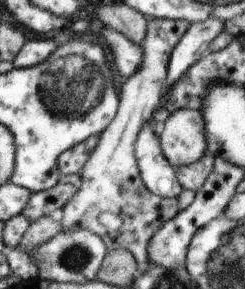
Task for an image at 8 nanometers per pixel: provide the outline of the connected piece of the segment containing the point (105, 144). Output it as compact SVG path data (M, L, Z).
M162 18L147 19L145 35L140 44L140 50L143 52L143 60L140 67L132 76L128 76L120 86L119 110L116 116L111 120L110 126L101 134L94 150L88 156L88 160L80 170L82 182L80 183L80 192L66 204L59 214L63 230L66 232L76 232L76 230L88 230L92 234L97 234L106 246L108 251L113 249L124 249L132 253L136 259L138 272L148 270L147 245L150 243L152 234L164 224L167 220L174 218L179 211L176 198L164 198L148 192L147 187L140 182L138 174L138 161L135 157L135 141L139 136L140 128L147 124L151 119L152 110L159 103L161 91L164 88L164 80L167 79L168 59L171 58L172 51L179 43L180 37L187 31L188 22L184 20L168 20Z

